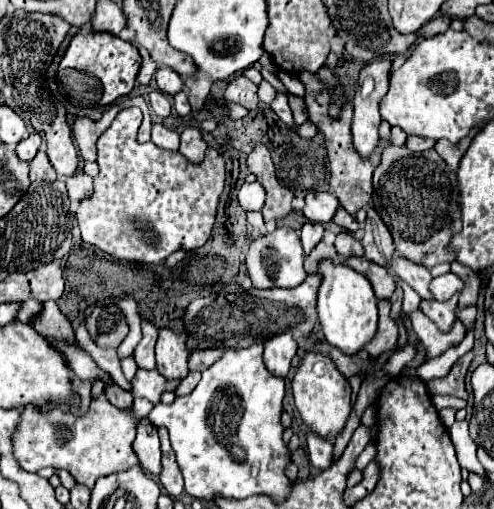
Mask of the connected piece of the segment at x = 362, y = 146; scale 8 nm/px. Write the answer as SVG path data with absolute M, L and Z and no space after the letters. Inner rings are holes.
M372 61L360 71L358 77L358 89L352 99L354 105L352 139L354 149L362 159L368 159L380 143L378 135L378 127L382 123L380 101L388 91L388 71L390 61Z

